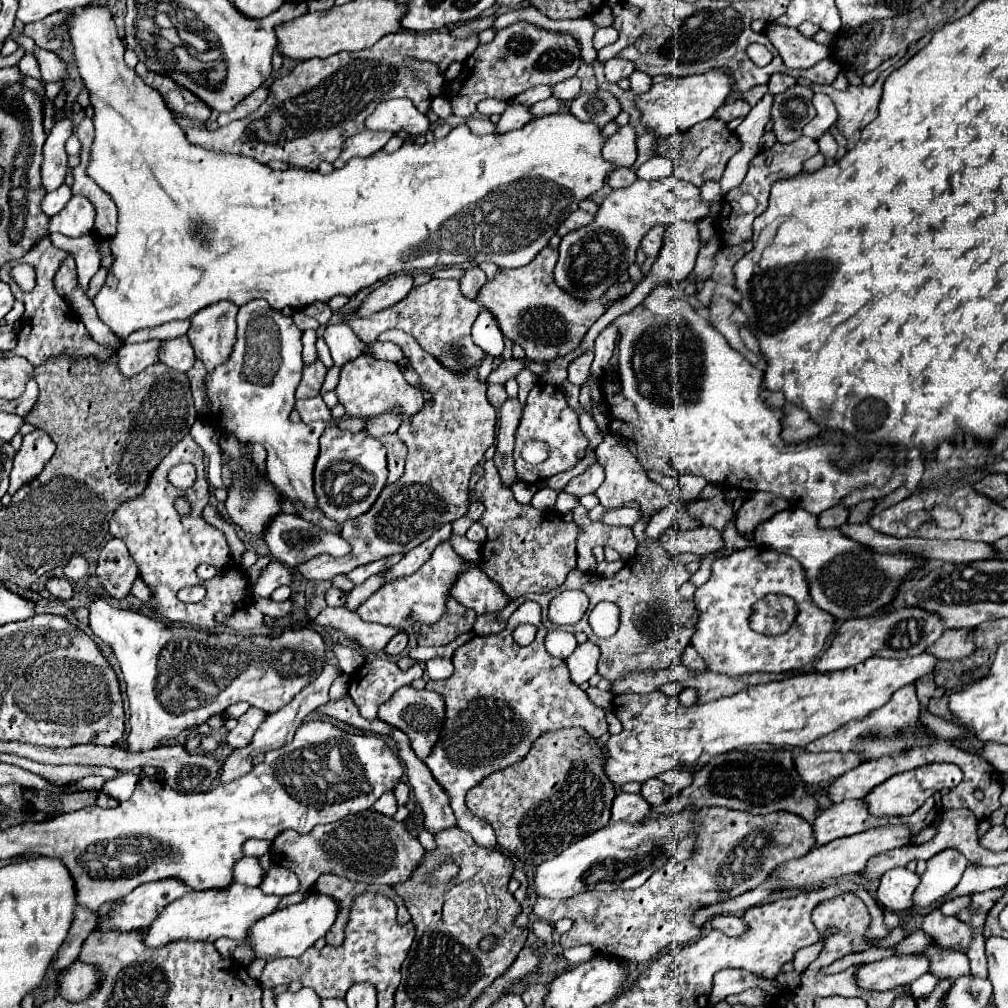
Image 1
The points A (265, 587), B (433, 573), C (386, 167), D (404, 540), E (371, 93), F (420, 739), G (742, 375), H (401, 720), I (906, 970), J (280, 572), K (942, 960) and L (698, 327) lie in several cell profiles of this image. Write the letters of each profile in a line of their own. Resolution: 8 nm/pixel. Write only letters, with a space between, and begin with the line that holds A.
A J
B
C
D
E
F H
G L
I
K

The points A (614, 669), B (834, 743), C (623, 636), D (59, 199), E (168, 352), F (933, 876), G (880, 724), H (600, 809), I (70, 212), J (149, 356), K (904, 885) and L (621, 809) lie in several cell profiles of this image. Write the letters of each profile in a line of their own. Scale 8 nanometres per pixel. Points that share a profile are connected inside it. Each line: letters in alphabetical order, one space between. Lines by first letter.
A C
B G
D
E
F
H
I
J
K
L

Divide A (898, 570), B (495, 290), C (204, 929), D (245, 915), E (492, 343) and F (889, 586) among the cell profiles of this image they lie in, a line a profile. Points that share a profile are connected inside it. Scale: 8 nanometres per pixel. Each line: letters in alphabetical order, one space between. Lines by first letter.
A F
B
C D
E

